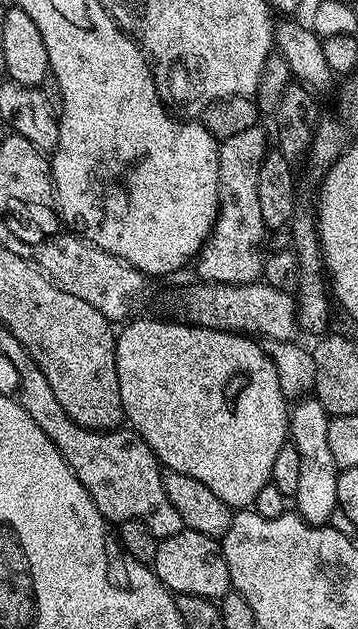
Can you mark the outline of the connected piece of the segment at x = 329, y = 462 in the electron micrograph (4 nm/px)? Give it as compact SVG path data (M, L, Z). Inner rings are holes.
M304 397L289 411L289 441L301 453L301 477L297 493L293 496L293 507L306 523L314 527L330 524L331 514L338 508L337 477L340 468L333 461L329 449L329 416L327 410L314 397Z

